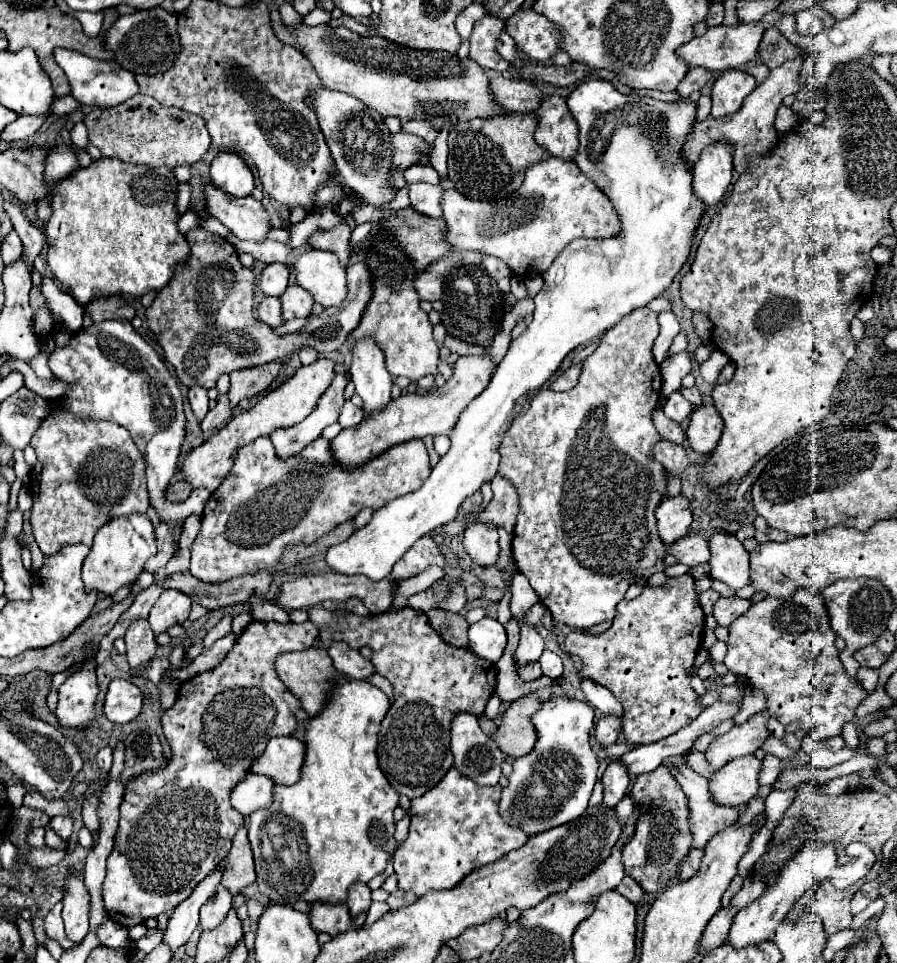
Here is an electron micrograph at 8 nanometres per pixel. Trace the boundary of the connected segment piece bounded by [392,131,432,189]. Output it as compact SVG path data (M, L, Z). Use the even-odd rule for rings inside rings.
M400 131L400 133L392 135L392 147L394 147L392 163L398 167L394 171L394 185L398 189L402 189L404 187L404 171L410 165L420 163L420 151L432 151L432 145L418 135L410 135L410 133Z

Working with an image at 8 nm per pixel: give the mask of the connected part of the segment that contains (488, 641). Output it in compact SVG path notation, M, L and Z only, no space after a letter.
M484 617L478 623L472 623L468 629L468 647L482 659L496 663L506 647L506 631L504 627L492 619Z

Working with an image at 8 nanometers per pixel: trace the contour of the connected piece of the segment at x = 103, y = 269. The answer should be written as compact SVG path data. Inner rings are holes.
M118 159L92 161L90 167L76 171L52 189L52 217L44 227L48 237L48 265L56 279L70 287L72 297L80 305L88 305L100 297L128 295L142 297L150 291L164 289L176 267L184 265L190 255L186 237L178 229L176 207L178 179L168 167L136 167Z

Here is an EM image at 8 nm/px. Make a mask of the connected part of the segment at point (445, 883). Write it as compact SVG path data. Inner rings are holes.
M450 769L444 779L432 787L432 791L426 791L422 797L410 801L410 833L408 837L398 845L394 853L394 871L398 875L398 889L412 891L418 897L424 897L430 891L440 889L454 889L466 875L470 875L474 869L490 865L500 861L506 853L512 849L518 849L526 843L528 835L520 831L518 827L512 827L502 815L500 815L500 791L502 785L496 787L478 787L472 779L466 779L458 773L458 769Z

